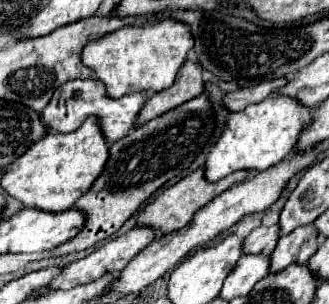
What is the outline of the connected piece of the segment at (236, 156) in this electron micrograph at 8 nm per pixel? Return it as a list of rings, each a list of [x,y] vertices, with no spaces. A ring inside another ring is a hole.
[[[267,97],[261,103],[249,105],[247,109],[239,113],[231,113],[225,117],[225,127],[219,135],[219,139],[213,143],[207,159],[205,159],[205,179],[207,181],[219,181],[233,171],[245,169],[245,171],[265,171],[279,161],[283,161],[295,147],[295,141],[299,139],[299,133],[307,123],[311,121],[313,109],[299,107],[297,101],[291,101],[291,97]]]

